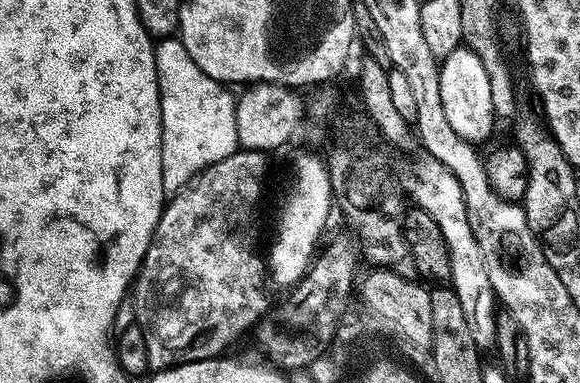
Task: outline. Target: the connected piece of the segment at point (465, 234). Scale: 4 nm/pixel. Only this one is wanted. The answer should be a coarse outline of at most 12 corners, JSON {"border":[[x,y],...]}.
{"border":[[420,154],[400,177],[450,253],[449,285],[479,350],[495,349],[496,299],[460,182]]}

